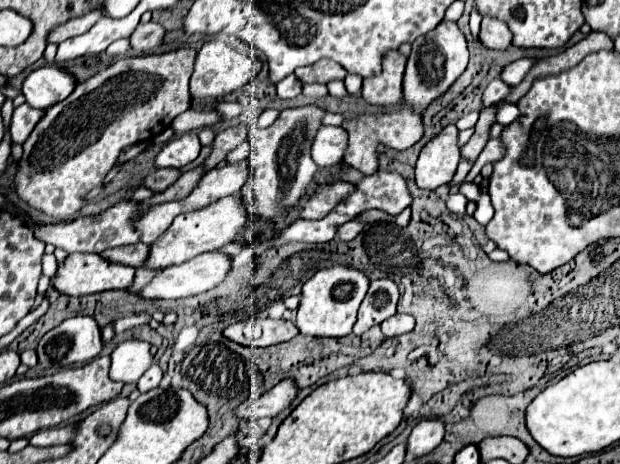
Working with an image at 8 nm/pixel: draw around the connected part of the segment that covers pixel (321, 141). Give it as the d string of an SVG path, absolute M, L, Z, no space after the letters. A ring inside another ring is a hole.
M323 126L317 132L313 150L311 150L315 164L321 168L327 168L327 166L343 162L347 138L349 138L349 134L345 132L343 126Z

